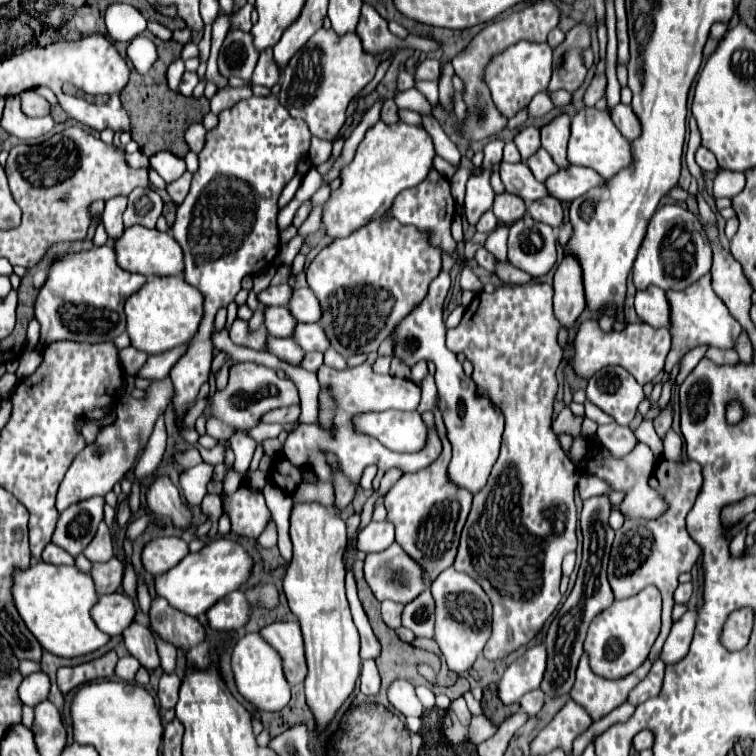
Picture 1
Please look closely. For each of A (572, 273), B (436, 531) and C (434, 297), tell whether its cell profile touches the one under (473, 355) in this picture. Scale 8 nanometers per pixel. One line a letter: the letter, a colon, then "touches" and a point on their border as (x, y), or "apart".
A: touches (553, 308)
B: touches (461, 531)
C: touches (502, 433)

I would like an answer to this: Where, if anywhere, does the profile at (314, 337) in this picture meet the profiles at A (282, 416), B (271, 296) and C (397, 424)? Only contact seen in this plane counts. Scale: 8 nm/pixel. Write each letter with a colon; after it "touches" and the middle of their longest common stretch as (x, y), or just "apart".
A: apart
B: apart
C: apart

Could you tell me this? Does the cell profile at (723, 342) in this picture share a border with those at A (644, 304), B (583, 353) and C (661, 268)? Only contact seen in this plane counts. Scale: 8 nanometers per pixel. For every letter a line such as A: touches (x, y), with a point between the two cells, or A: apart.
A: touches (670, 309)
B: touches (669, 349)
C: touches (688, 285)

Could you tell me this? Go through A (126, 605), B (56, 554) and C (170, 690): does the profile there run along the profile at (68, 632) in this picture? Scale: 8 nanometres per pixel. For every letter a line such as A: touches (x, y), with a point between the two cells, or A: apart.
A: touches (94, 619)
B: touches (56, 564)
C: apart

